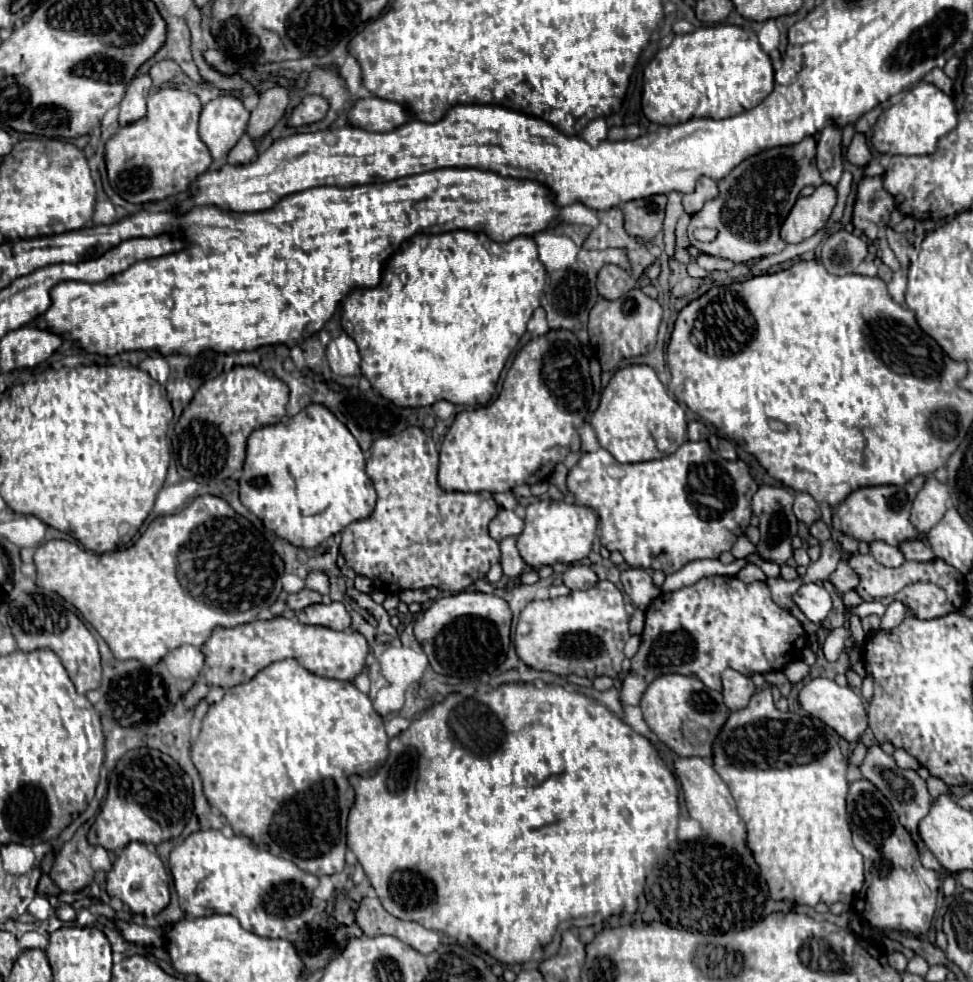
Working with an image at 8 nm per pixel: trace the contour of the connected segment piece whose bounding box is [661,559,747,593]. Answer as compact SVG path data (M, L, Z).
M713 559L693 561L689 565L685 565L683 569L679 569L677 573L667 575L665 583L661 585L661 593L671 593L671 591L677 591L677 589L681 589L685 585L693 585L699 579L709 577L709 575L729 575L729 577L733 577L743 565L747 565L745 559L737 559L735 563L729 563L729 565L723 565L717 559L715 561Z

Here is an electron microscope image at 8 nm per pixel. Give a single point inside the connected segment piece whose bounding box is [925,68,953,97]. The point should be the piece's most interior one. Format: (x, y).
(937, 77)

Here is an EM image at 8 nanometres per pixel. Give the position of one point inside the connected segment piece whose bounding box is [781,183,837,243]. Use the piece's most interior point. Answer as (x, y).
(809, 214)

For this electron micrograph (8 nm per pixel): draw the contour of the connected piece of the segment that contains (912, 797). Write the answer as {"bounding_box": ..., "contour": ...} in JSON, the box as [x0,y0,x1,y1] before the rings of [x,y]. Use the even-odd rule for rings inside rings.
{"bounding_box":[859,745,931,833],"contour":[[[871,745],[867,749],[867,755],[863,759],[863,763],[859,765],[859,771],[863,775],[863,779],[871,781],[887,799],[889,803],[893,805],[893,809],[897,811],[897,817],[899,821],[903,823],[903,827],[909,831],[909,833],[917,833],[917,825],[919,821],[927,815],[927,811],[931,809],[931,795],[927,791],[927,785],[925,781],[917,775],[917,771],[913,769],[901,769],[897,767],[893,755],[887,755],[879,745]]]}

